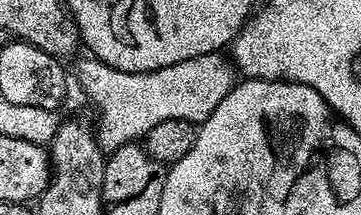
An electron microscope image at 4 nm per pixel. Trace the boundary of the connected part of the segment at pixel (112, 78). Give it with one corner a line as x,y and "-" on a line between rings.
221,52
191,56
191,60
171,64
167,68
159,68
151,72
119,72
119,68
111,68
98,58
78,57
76,59
76,62
78,61
77,82
81,85
82,92
93,101
93,106
97,109
95,133
97,143
102,150
112,152
129,142
144,139
145,135
151,132
151,128
155,128
155,124
163,124
163,120
187,120
194,124
207,121
211,112
219,108
223,96
227,96
227,92
231,92
239,81
236,68
224,58
225,56

